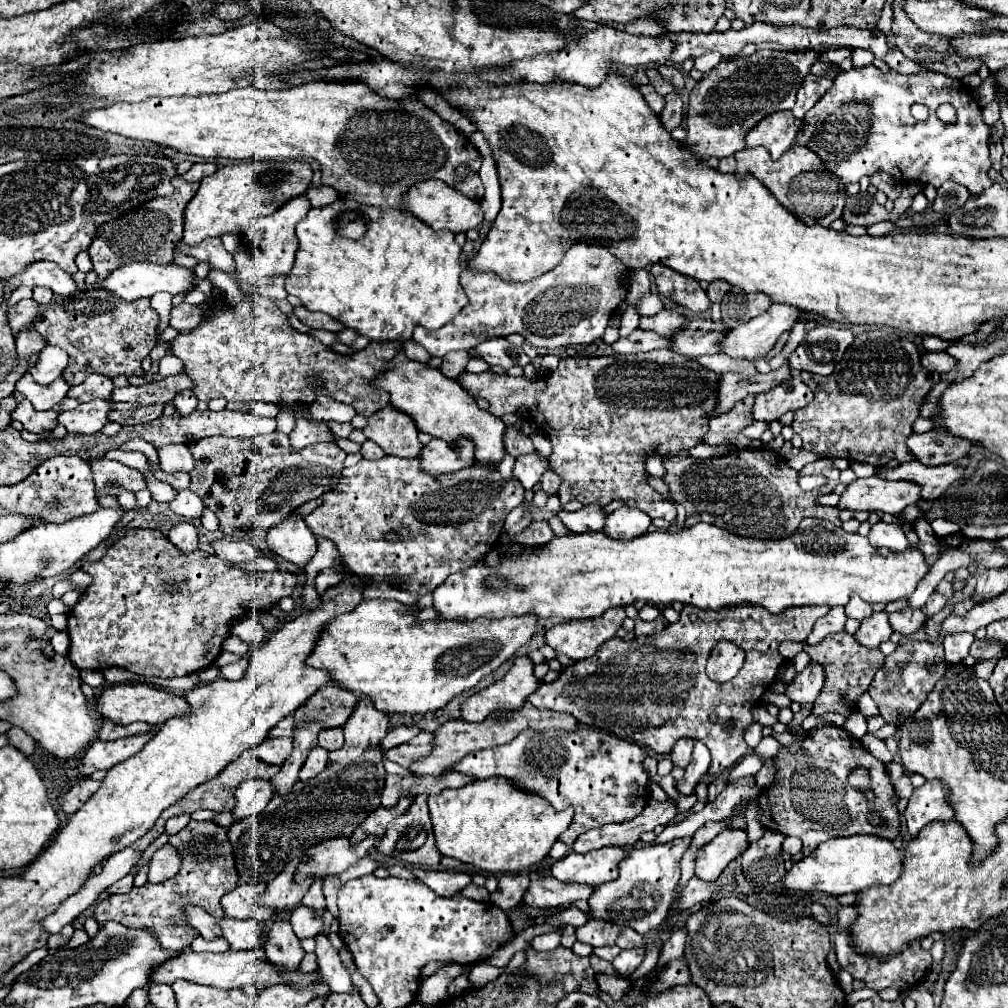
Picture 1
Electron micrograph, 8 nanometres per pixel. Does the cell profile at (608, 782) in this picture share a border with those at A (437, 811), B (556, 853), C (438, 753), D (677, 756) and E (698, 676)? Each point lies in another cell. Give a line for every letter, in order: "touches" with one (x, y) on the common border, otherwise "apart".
A: touches (534, 794)
B: touches (564, 843)
C: touches (514, 738)
D: apart
E: touches (616, 736)

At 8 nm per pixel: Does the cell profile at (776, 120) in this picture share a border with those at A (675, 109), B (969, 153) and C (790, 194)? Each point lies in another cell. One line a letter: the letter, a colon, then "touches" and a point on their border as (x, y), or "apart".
A: apart
B: touches (797, 133)
C: touches (768, 151)

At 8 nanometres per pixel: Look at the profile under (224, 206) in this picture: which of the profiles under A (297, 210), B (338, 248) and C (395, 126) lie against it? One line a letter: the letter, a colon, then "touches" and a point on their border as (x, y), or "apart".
A: touches (274, 210)
B: apart
C: touches (271, 159)

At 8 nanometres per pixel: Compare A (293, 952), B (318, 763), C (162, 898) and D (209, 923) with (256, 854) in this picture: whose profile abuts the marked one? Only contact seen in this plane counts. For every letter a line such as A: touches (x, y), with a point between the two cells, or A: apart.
A: apart
B: touches (319, 773)
C: touches (233, 855)
D: apart

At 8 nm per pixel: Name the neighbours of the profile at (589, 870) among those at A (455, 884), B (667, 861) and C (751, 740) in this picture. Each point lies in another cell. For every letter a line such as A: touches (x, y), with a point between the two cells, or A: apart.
A: apart
B: touches (616, 872)
C: apart

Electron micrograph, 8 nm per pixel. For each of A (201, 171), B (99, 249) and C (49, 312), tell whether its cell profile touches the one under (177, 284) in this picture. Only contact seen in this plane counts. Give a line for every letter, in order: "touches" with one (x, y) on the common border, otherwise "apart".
A: apart
B: touches (134, 262)
C: touches (120, 296)

